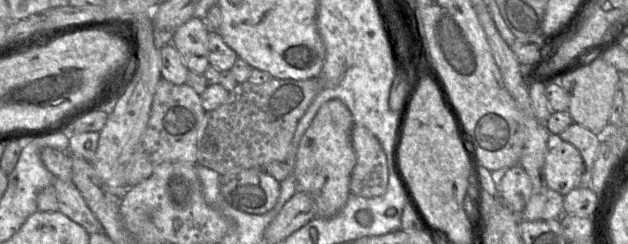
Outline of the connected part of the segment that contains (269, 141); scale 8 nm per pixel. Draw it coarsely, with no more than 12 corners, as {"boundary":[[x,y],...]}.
{"boundary":[[321,78],[237,83],[207,112],[197,164],[285,162]]}

